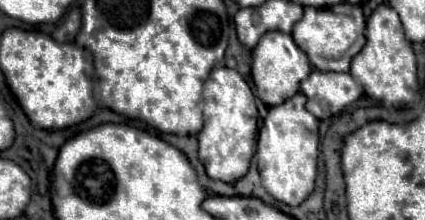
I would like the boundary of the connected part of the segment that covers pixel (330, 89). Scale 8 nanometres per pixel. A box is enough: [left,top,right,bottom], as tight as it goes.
[301,69,363,119]

